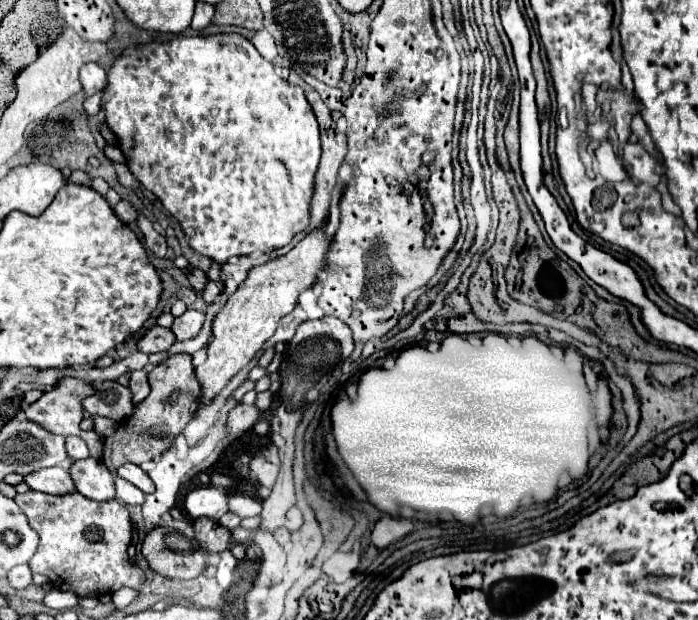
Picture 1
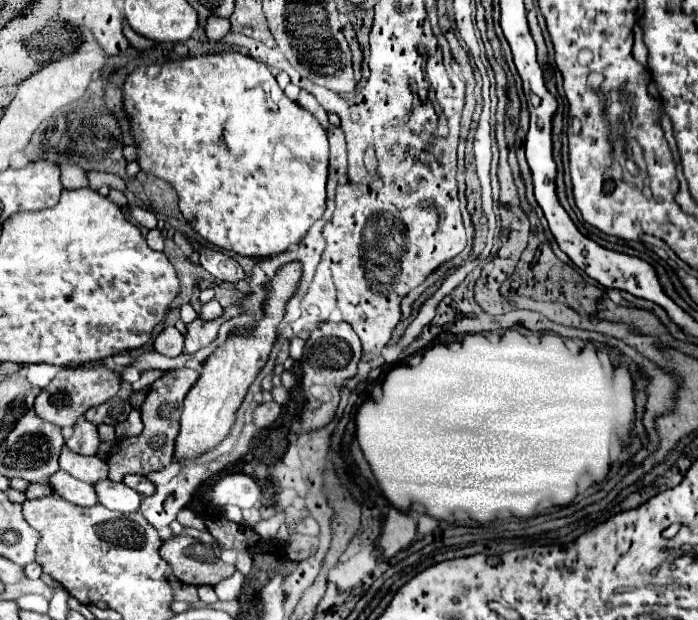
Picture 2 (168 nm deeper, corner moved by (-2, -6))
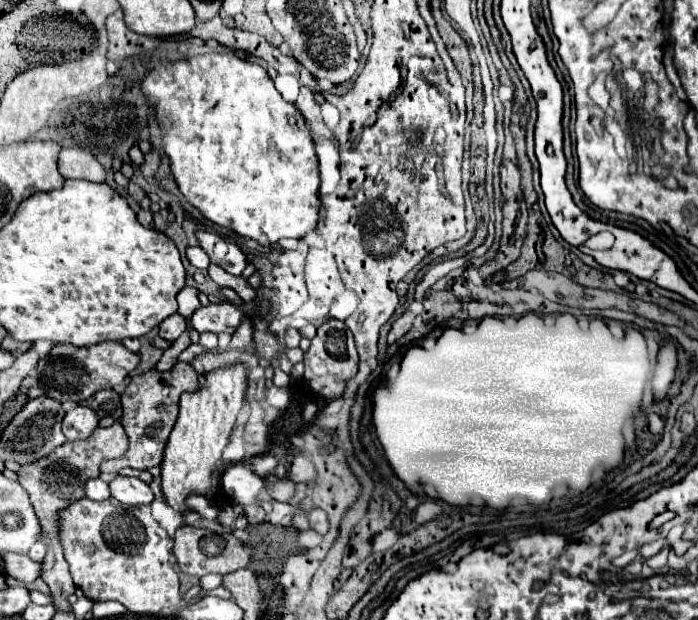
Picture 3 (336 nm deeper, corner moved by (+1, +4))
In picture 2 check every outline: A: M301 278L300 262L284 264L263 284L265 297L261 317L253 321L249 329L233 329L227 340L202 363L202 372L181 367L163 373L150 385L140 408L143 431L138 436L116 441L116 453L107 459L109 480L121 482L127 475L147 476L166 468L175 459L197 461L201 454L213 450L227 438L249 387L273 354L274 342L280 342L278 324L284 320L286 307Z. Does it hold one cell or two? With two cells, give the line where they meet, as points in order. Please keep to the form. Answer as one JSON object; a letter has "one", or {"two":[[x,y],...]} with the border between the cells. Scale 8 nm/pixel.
{"A":{"two":[[199,373],[182,400],[179,431],[175,437],[175,448],[173,451],[175,458]]}}

